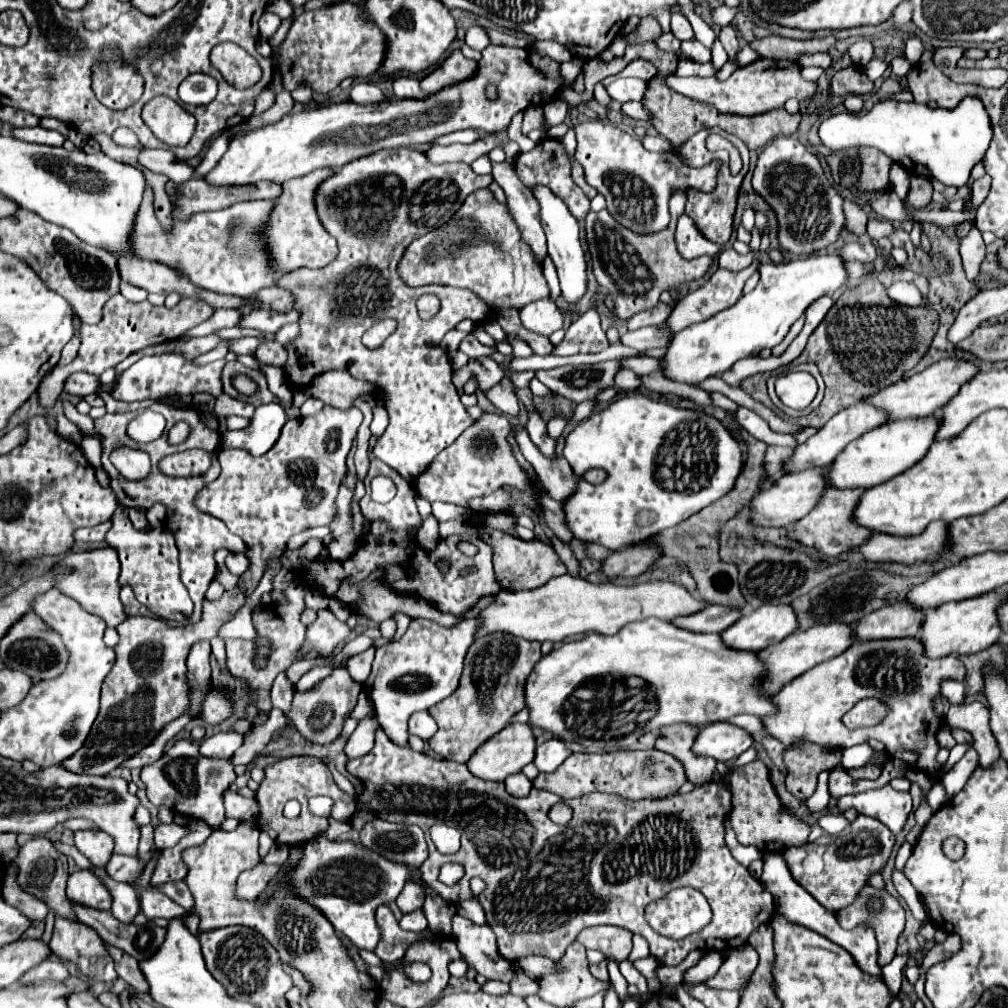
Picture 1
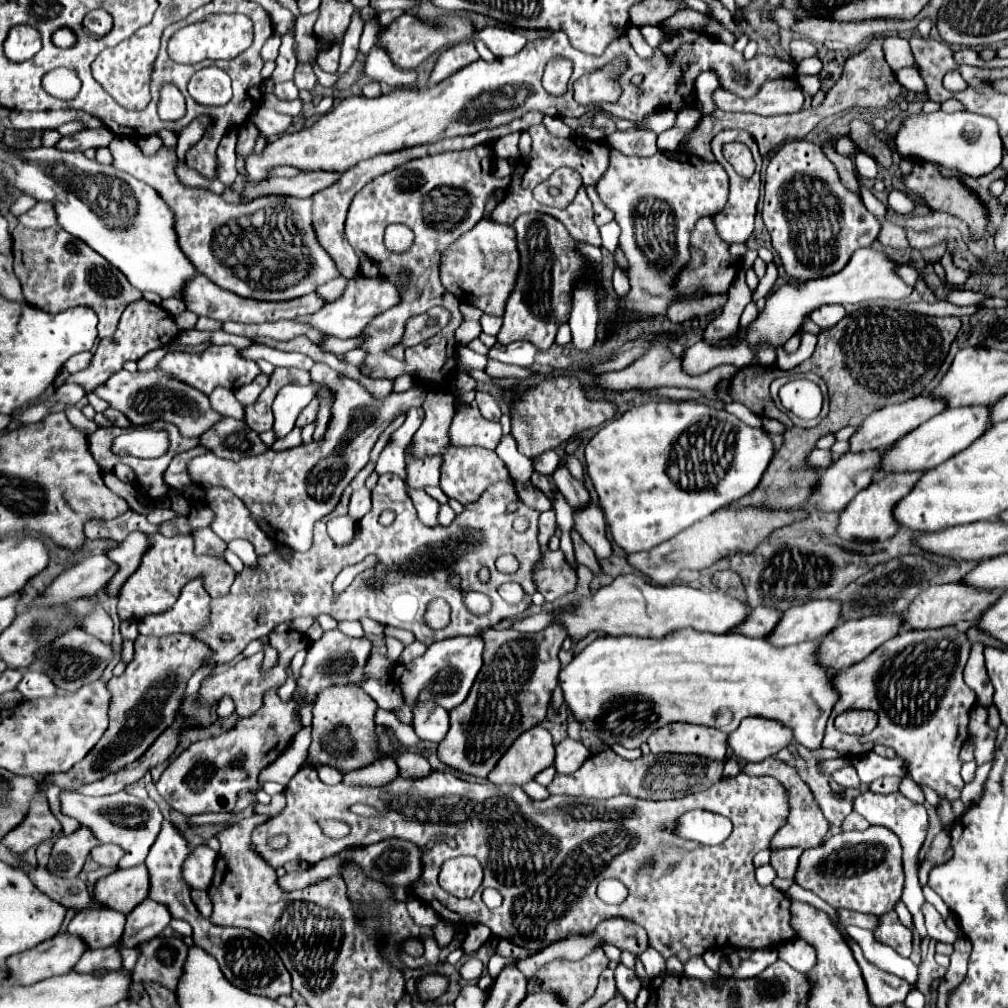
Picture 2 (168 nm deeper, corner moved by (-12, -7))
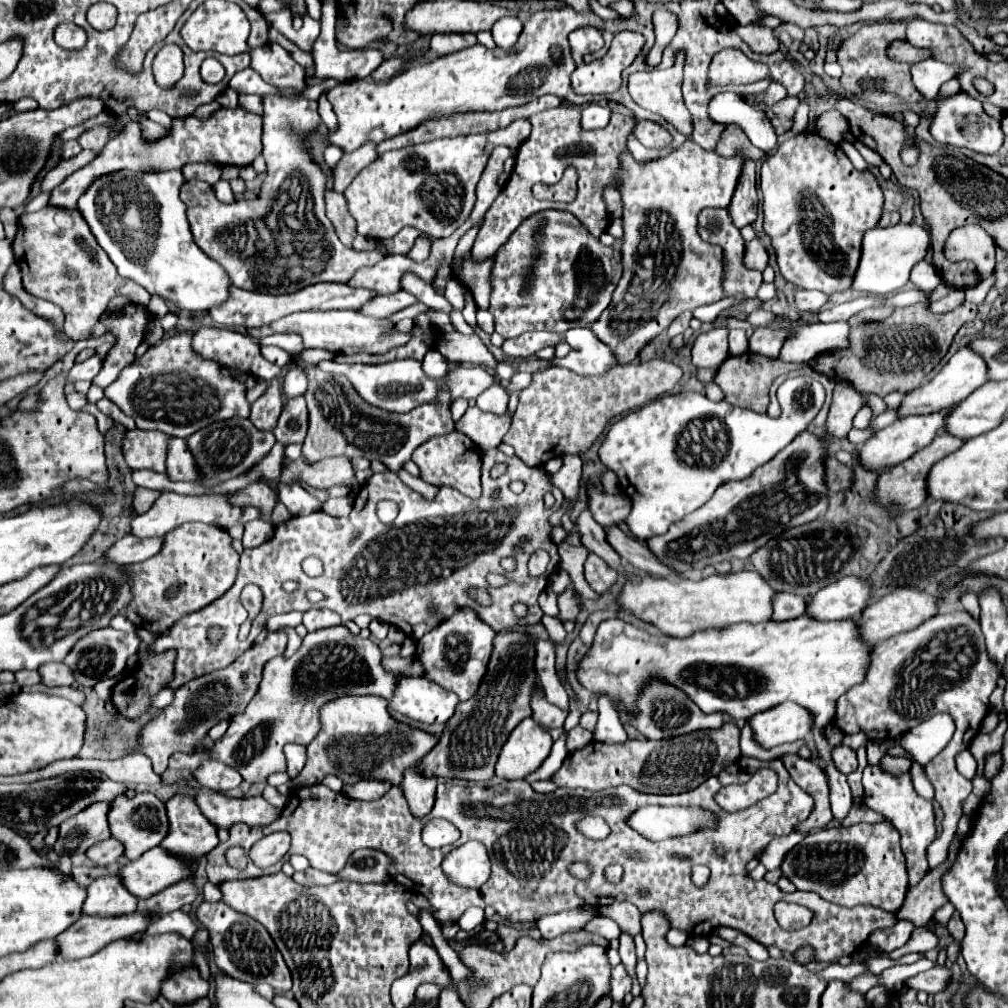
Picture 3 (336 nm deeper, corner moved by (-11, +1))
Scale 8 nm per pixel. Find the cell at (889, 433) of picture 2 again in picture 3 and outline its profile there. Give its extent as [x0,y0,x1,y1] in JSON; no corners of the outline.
[899,347,987,417]

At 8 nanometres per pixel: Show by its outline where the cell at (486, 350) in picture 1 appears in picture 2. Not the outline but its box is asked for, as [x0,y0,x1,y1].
[488,341,538,365]

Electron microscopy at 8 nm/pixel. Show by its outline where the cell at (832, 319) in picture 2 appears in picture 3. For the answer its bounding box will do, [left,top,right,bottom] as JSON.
[795,289,827,313]

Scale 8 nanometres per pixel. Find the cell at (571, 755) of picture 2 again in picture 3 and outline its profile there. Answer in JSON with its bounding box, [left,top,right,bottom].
[567,725,593,751]

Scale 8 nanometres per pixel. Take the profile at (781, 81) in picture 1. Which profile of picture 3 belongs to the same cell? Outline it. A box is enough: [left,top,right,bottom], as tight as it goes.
[745,81,787,111]

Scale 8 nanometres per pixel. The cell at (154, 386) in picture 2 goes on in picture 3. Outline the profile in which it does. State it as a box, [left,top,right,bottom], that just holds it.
[105,331,251,439]

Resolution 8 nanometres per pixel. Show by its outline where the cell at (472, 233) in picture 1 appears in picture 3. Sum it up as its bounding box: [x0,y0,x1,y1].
[459,255,491,309]

